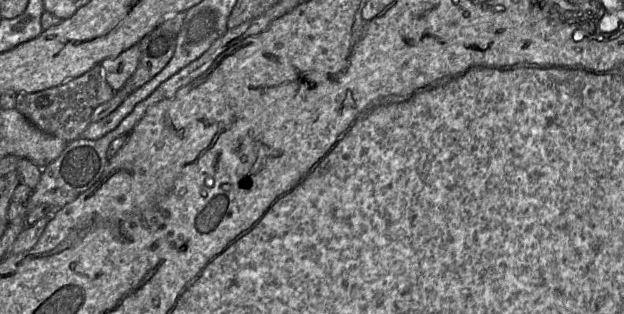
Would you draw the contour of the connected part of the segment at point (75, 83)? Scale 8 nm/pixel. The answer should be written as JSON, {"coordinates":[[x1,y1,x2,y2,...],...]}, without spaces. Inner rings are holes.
{"coordinates":[[96,65,83,75,61,85,34,93,18,93,16,109,43,132,70,142,81,136,91,123,95,108,110,100,114,93,105,80,102,67]]}

